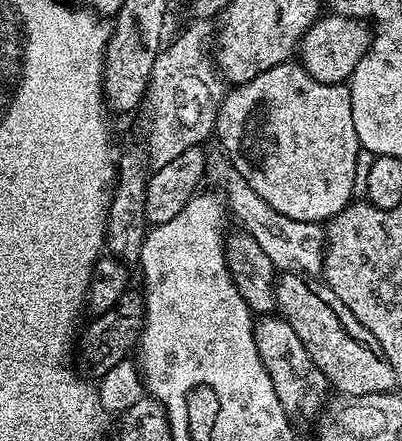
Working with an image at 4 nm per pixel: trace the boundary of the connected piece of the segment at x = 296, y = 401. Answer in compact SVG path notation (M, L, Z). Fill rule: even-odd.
M273 313L257 318L254 323L254 345L258 345L258 357L270 373L270 381L274 385L274 393L278 393L278 401L282 401L282 409L293 420L315 420L329 402L330 384L328 378L314 365L310 353L306 353L306 345L302 345L298 333L290 329L288 320Z

